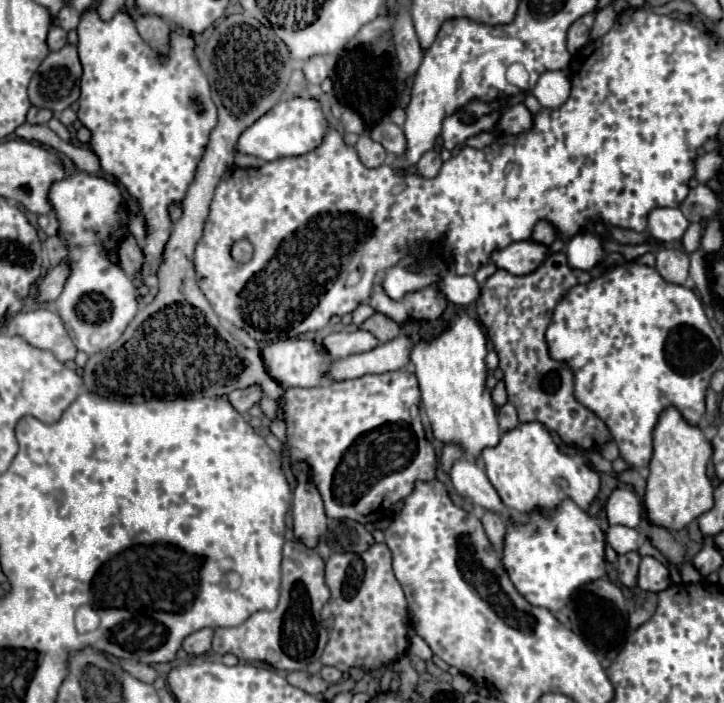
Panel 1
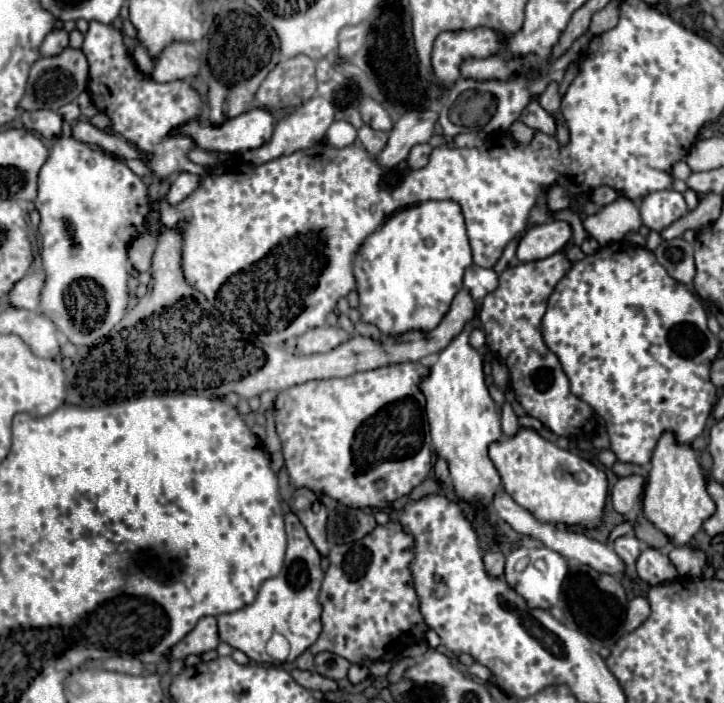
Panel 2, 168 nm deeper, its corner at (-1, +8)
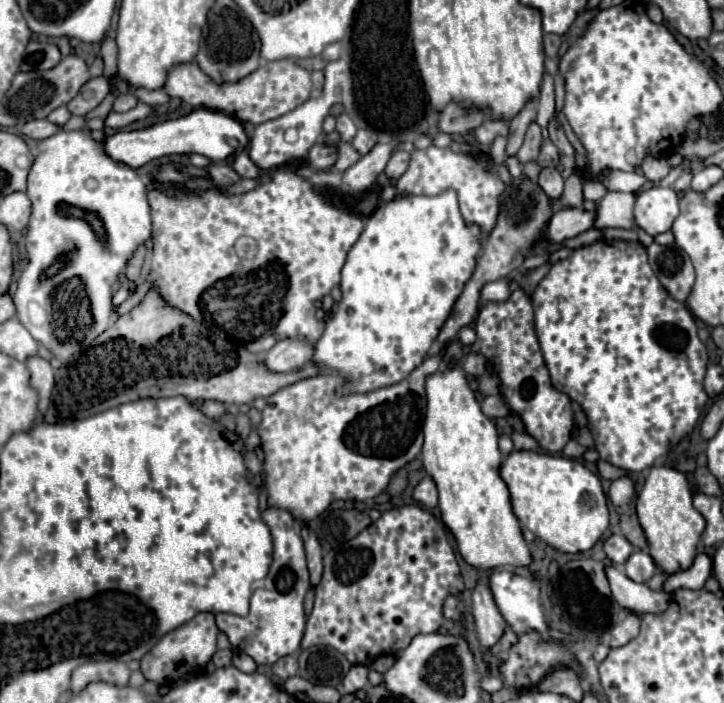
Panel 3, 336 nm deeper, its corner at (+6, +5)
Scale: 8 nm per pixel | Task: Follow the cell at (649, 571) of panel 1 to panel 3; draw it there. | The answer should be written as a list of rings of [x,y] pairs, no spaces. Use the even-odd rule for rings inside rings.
[[[636,551],[630,555],[630,559],[624,565],[624,573],[632,579],[632,581],[642,581],[646,583],[656,571],[656,565],[652,561],[652,557],[644,551]]]

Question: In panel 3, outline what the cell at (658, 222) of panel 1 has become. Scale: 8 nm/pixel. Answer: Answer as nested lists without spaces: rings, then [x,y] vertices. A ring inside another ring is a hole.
[[[650,187],[638,193],[634,205],[634,219],[648,235],[670,231],[678,217],[678,195],[670,187]]]

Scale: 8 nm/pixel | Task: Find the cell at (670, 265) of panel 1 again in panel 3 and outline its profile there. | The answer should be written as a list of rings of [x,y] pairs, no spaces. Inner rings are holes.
[[[652,243],[648,247],[648,257],[650,257],[650,267],[654,269],[662,287],[670,293],[670,297],[684,303],[694,285],[694,267],[686,251],[682,251],[676,245],[664,247]]]

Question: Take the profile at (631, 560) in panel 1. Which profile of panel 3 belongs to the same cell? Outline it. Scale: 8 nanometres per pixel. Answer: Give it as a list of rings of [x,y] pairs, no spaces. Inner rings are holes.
[[[610,535],[604,541],[606,557],[618,567],[622,567],[626,563],[626,559],[632,555],[632,551],[634,551],[634,547],[628,543],[628,539],[624,535]]]

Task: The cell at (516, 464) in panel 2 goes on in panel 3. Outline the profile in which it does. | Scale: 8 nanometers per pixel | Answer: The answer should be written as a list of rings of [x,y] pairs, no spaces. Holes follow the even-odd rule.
[[[512,451],[500,475],[510,489],[512,507],[520,525],[560,553],[588,551],[608,527],[608,505],[598,475],[562,455]]]

